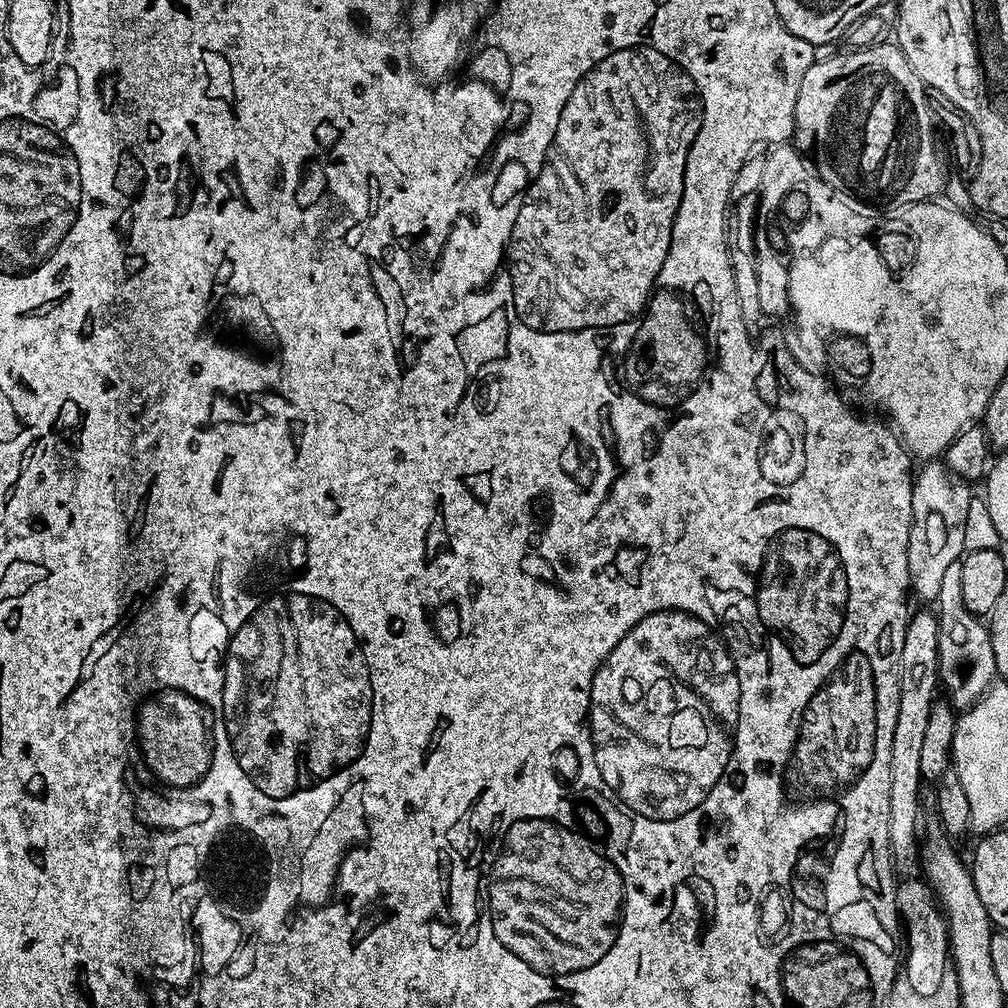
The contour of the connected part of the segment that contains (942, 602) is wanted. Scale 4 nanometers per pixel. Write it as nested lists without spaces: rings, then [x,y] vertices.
[[[963,559],[952,560],[942,574],[942,586],[934,589],[935,607],[938,609],[940,629],[938,630],[938,662],[940,663],[940,684],[948,693],[946,699],[956,710],[967,710],[988,691],[997,679],[994,666],[994,649],[990,646],[987,623],[975,616],[965,606],[962,598]]]

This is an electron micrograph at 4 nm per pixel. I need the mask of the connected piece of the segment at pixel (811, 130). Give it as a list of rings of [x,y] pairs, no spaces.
[[[884,43],[843,50],[837,56],[813,62],[798,90],[792,140],[804,152],[812,148],[816,155],[814,168],[820,179],[847,190],[861,201],[873,200],[876,204],[899,208],[905,202],[923,204],[939,197],[936,195],[944,188],[944,172],[936,157],[938,140],[934,135],[930,106],[926,106],[926,85],[918,78],[914,66],[910,66],[906,54],[902,54],[895,43]]]

